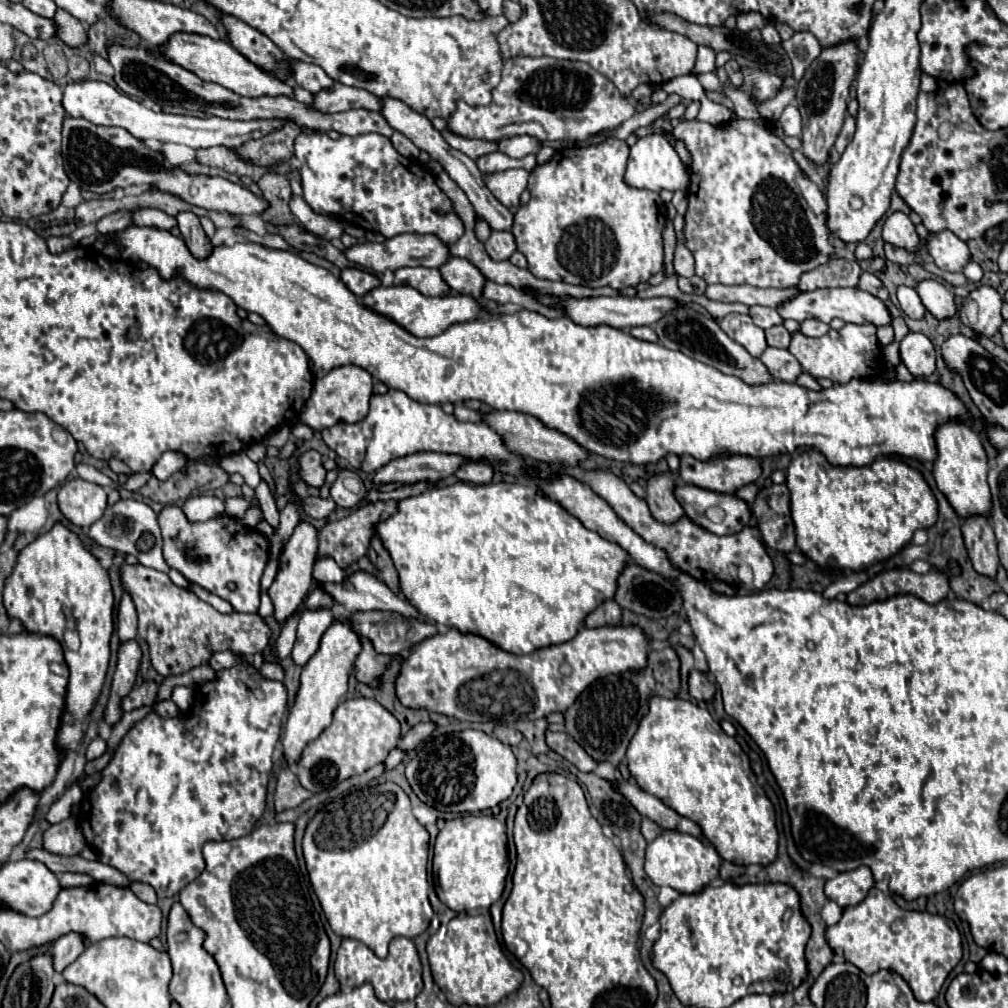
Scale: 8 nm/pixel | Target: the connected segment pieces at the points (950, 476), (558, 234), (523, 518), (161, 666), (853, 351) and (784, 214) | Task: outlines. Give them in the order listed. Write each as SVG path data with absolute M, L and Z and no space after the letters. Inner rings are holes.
M949 421L937 429L935 439L939 455L935 459L933 475L939 491L947 497L949 505L957 511L961 519L989 517L993 503L987 485L987 455L975 429L963 421Z
M605 139L587 147L565 147L555 151L551 161L537 165L529 175L531 199L515 213L513 237L517 251L529 261L529 271L539 279L565 281L585 287L625 289L649 281L663 267L663 227L667 209L659 193L629 187L623 179L629 159L629 145L621 139Z
M457 481L455 485L449 485L443 489L427 489L425 493L421 493L417 497L401 499L399 511L393 517L389 517L387 521L383 521L381 525L377 525L377 537L383 541L383 545L387 547L387 551L393 557L393 563L399 571L399 585L401 585L403 595L409 599L409 603L423 617L427 617L429 621L435 621L437 625L453 627L465 635L467 633L479 635L479 637L487 639L489 643L493 643L495 647L503 649L507 653L513 653L513 655L525 655L525 653L531 653L535 649L565 643L565 641L573 639L577 635L577 631L583 627L585 617L595 607L599 607L603 601L609 601L615 597L617 579L619 579L619 575L625 569L625 563L629 559L625 549L603 539L599 533L589 531L577 517L569 515L557 501L541 495L537 485L507 483L507 481L487 483L487 485L473 485L473 483Z
M121 565L121 583L123 591L131 595L137 615L139 615L139 631L137 639L143 639L149 645L151 665L163 677L179 675L195 665L205 665L211 653L215 651L235 651L245 655L255 655L263 651L271 639L271 629L265 619L257 613L219 613L209 603L201 601L193 591L177 587L167 573L157 569L137 565Z
M845 323L839 331L829 329L827 335L823 337L807 337L801 331L795 331L791 335L791 345L789 351L801 361L803 369L811 373L813 377L825 377L831 379L833 383L845 385L851 379L873 379L881 375L881 349L877 343L875 327L871 323L853 324Z
M729 119L721 125L711 125L703 121L681 121L673 135L681 141L685 141L687 149L693 155L693 167L691 167L691 183L687 189L689 209L685 213L685 243L695 255L695 271L699 277L703 277L707 283L723 283L723 285L753 285L753 287L797 287L797 281L801 273L815 269L817 265L823 265L831 259L831 243L829 243L829 229L825 225L825 199L823 193L811 183L811 179L799 169L795 163L791 149L783 143L781 137L775 135L773 127L769 123L761 125L753 119Z

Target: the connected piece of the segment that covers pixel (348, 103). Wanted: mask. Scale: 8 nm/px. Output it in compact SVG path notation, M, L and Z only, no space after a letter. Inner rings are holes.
M335 83L331 89L323 89L323 91L315 93L309 107L317 109L321 113L341 113L341 111L349 111L355 107L379 111L381 99L365 89Z

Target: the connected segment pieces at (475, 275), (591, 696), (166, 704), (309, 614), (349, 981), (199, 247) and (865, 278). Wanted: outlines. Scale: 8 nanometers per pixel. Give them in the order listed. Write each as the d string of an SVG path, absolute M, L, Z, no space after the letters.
M451 257L441 269L441 275L445 279L445 283L461 293L461 295L469 295L473 299L481 299L483 287L485 287L485 275L467 259L461 257Z
M665 647L661 651L651 651L647 657L647 667L641 671L625 671L623 675L609 675L605 679L595 681L593 685L589 685L579 697L577 701L565 711L565 727L567 733L595 759L595 761L609 761L611 765L619 765L621 759L625 757L625 749L633 737L633 733L637 731L637 725L641 721L641 717L647 713L649 707L649 699L653 695L659 697L675 697L681 685L679 679L679 661L675 659L675 649L673 647Z
M165 699L165 701L155 701L153 703L153 711L161 717L177 717L179 715L179 709L177 705L171 701L171 699Z
M327 607L321 609L303 609L297 625L297 641L293 647L293 659L299 665L305 665L309 657L317 651L321 635L333 623L333 611Z
M393 937L389 955L385 959L379 959L361 941L343 939L337 951L337 959L335 959L335 977L339 979L341 985L349 985L349 987L371 983L379 1001L409 1001L409 999L415 999L417 993L423 989L421 961L419 961L413 941L407 937Z
M179 213L177 215L177 227L181 231L181 237L187 245L187 249L191 251L191 255L195 259L207 259L213 251L213 243L211 239L205 235L205 231L201 229L199 217L193 213Z
M861 273L859 287L861 287L861 289L865 289L865 291L869 291L871 295L875 295L875 297L883 299L883 301L887 301L887 299L889 299L887 289L883 287L883 283L881 283L873 273Z

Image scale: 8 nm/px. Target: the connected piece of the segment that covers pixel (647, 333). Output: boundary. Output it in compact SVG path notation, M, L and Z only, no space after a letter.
M633 327L629 333L641 341L657 341L657 333L651 327Z

